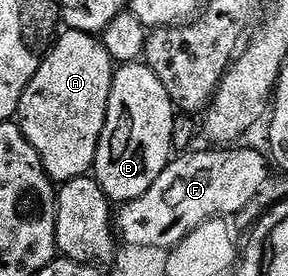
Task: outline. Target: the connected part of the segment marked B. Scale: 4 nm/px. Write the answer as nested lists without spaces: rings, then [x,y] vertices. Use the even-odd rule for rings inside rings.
[[[146,62],[116,67],[93,169],[94,178],[108,200],[119,206],[128,204],[130,200],[141,198],[141,194],[161,178],[161,170],[173,159],[171,144],[176,115],[169,90],[165,90],[161,78],[153,74]]]

